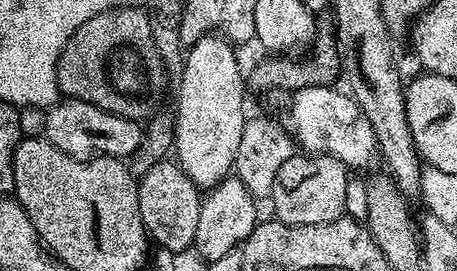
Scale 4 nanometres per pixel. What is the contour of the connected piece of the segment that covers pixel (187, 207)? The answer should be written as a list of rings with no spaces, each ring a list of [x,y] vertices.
[[[157,161],[148,172],[139,176],[136,192],[144,229],[154,240],[157,248],[181,253],[180,251],[186,250],[187,247],[189,250],[195,244],[202,191],[186,177],[179,163]]]

